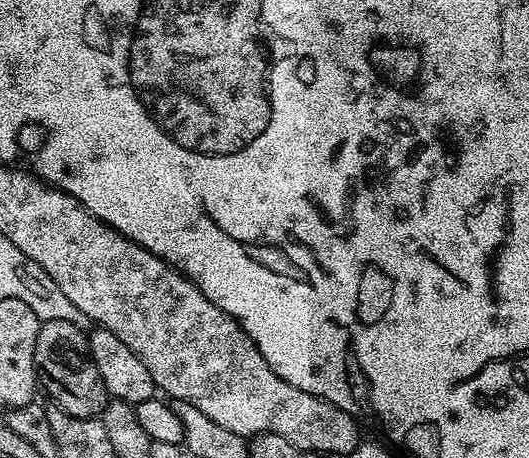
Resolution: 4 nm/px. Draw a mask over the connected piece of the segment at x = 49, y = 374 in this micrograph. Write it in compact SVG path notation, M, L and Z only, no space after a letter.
M47 320L39 328L39 337L35 339L35 364L39 374L39 386L53 397L52 401L61 410L66 410L71 416L80 418L96 418L105 409L107 395L103 376L99 376L99 368L95 368L93 357L89 354L89 340L86 331L75 324L67 324L67 320Z

